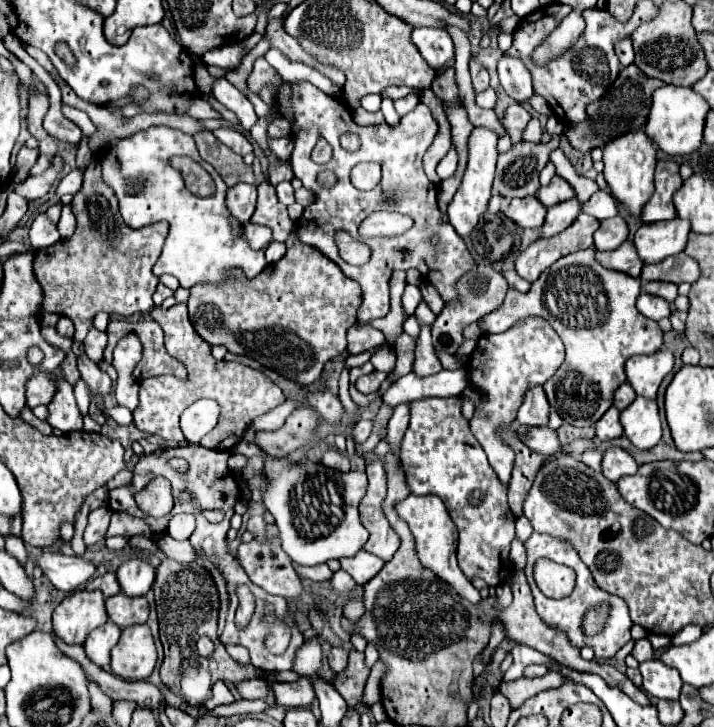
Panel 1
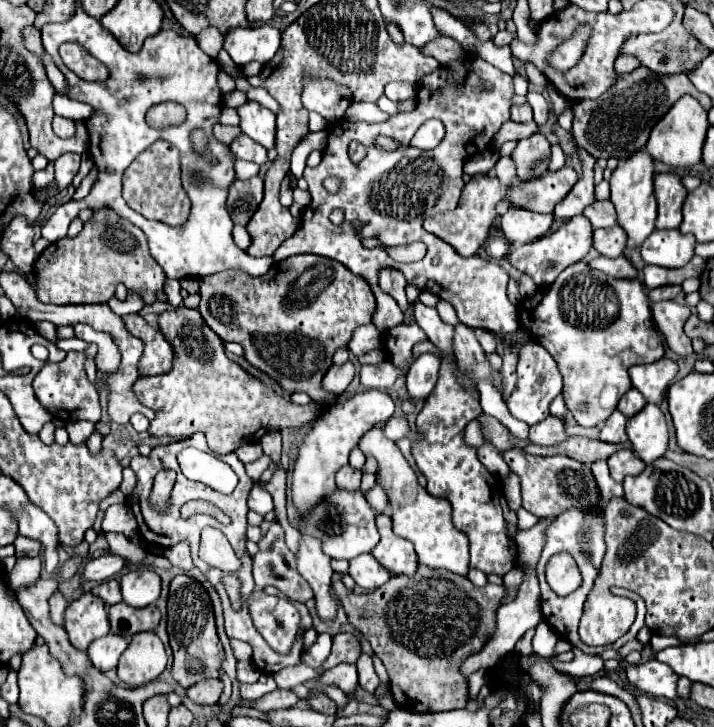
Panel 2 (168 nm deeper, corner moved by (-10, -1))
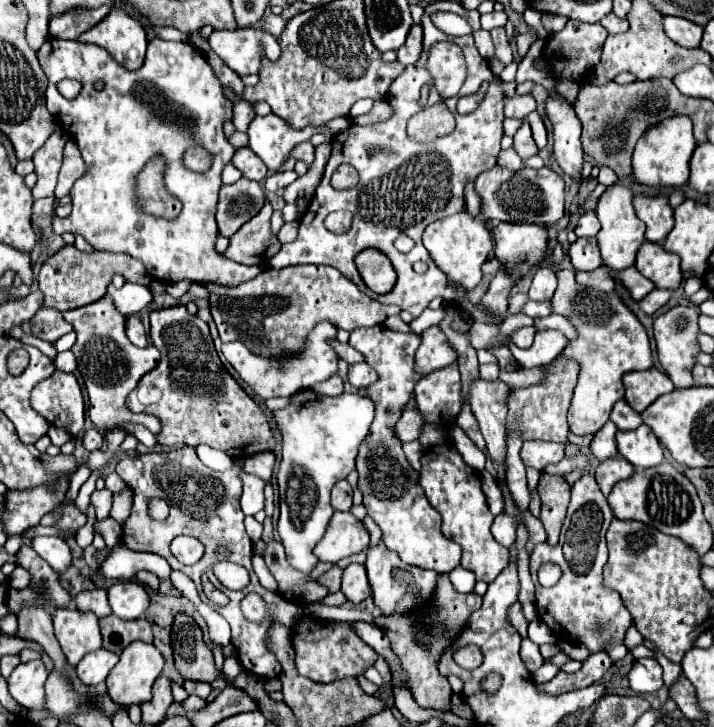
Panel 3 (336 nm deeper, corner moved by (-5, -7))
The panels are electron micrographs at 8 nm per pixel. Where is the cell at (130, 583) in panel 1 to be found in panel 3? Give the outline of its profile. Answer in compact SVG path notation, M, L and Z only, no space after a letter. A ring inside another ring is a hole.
M119 581L107 593L113 613L121 619L139 619L149 607L149 595L141 583Z

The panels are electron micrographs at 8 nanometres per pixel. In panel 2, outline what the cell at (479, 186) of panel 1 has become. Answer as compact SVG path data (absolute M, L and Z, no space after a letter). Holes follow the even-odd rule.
M476 175L462 191L460 203L454 211L438 213L424 221L424 229L434 233L436 237L450 243L462 257L472 257L478 253L478 249L484 245L490 225L496 219L496 203L504 197L504 187L500 185L498 177L490 175Z

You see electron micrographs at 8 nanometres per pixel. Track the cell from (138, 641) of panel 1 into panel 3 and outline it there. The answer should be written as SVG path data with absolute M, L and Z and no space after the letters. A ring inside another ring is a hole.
M133 641L107 677L107 691L119 705L141 705L151 699L151 685L161 675L163 655L155 645Z

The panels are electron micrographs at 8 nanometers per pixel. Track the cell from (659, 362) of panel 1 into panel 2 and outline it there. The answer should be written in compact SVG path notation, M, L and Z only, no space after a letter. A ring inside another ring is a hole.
M662 357L650 365L634 365L630 367L632 385L644 395L646 403L660 405L664 401L666 389L678 373L678 365L672 359Z

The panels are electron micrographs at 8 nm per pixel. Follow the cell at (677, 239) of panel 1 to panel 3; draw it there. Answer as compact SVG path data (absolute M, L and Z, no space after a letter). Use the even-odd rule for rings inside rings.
M645 241L637 253L635 267L659 289L677 289L681 283L679 257L675 257L675 253L667 253L661 243Z

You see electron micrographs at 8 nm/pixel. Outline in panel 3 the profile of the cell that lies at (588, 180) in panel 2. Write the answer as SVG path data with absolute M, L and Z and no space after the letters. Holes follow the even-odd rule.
M557 91L549 93L547 99L547 115L553 123L553 139L555 149L553 157L561 165L565 173L569 173L577 183L583 181L581 169L583 169L583 149L581 149L581 121L577 119L571 105L557 101Z

